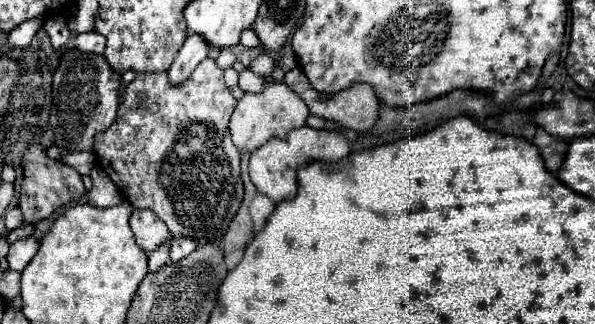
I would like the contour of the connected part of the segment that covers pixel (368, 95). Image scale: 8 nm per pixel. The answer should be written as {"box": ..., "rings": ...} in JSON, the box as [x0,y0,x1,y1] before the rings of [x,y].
{"box":[284,69,380,131],"rings":[[[292,69],[284,75],[284,81],[302,97],[302,101],[308,105],[312,115],[324,117],[324,119],[334,119],[338,121],[342,127],[350,127],[356,131],[368,131],[372,129],[372,125],[376,125],[376,117],[380,115],[380,97],[376,95],[376,91],[372,89],[372,85],[368,83],[354,83],[346,89],[342,89],[336,95],[326,95],[326,93],[318,93],[316,89],[312,89],[308,77],[304,77],[304,73],[300,69]]]}

